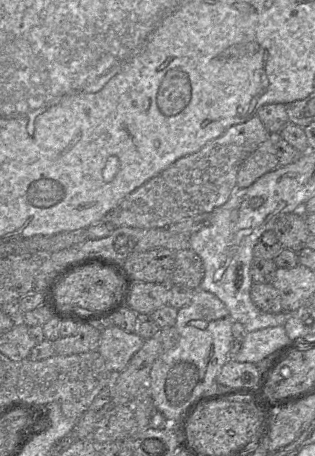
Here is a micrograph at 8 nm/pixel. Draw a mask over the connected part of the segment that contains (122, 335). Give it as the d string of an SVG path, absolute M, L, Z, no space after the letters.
M112 325L101 331L98 352L103 357L107 368L113 374L118 374L126 368L144 341L138 334L128 333Z

